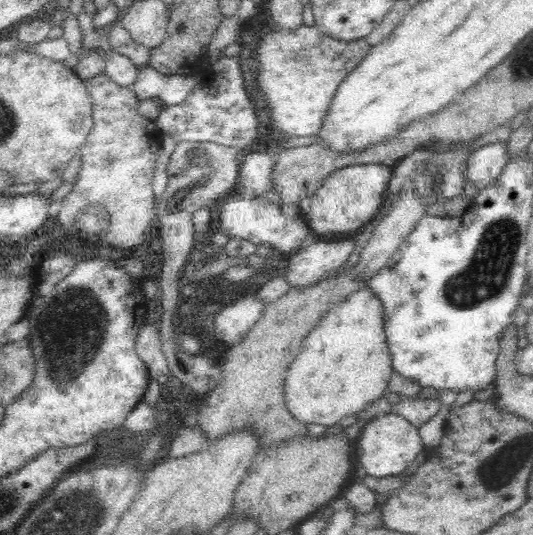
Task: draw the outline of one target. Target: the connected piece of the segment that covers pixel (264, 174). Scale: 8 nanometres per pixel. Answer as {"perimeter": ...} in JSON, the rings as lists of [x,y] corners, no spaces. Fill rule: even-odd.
{"perimeter":[[[252,152],[244,156],[240,161],[238,188],[250,196],[270,194],[272,182],[272,169],[275,167],[276,160],[272,160],[268,154],[262,152]]]}

